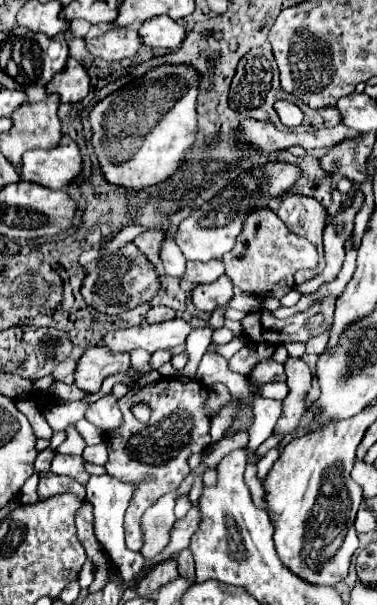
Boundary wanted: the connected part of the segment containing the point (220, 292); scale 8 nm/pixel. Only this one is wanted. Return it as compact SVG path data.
M223 274L219 280L211 284L195 286L191 294L193 294L193 304L199 310L213 312L217 306L223 306L233 298L233 284L231 284L231 278Z

